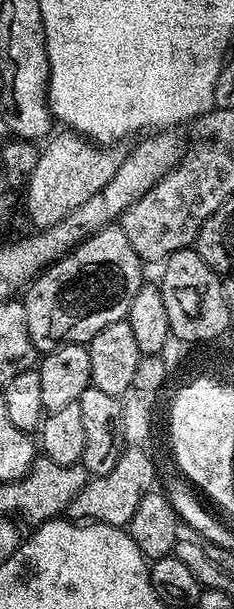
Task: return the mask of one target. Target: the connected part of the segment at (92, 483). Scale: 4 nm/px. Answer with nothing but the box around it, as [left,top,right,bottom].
[67,446,157,528]

